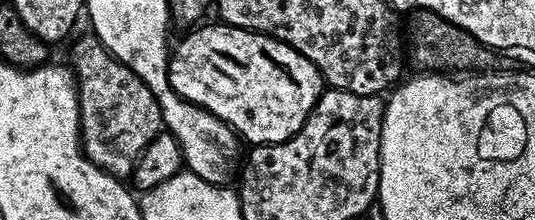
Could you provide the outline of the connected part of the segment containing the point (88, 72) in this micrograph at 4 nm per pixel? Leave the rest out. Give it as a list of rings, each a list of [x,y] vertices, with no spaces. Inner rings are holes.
[[[90,39],[77,51],[74,73],[78,78],[80,144],[84,156],[112,177],[131,178],[140,152],[162,129],[154,95],[130,68],[113,60],[96,39]]]

